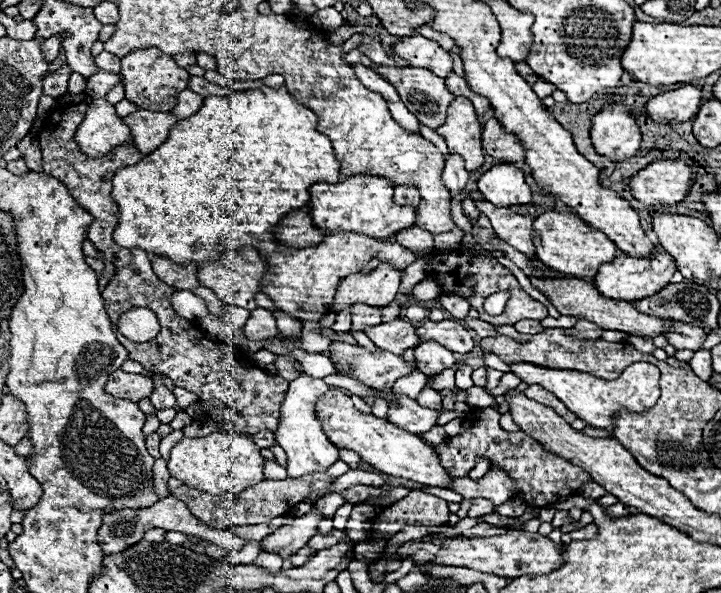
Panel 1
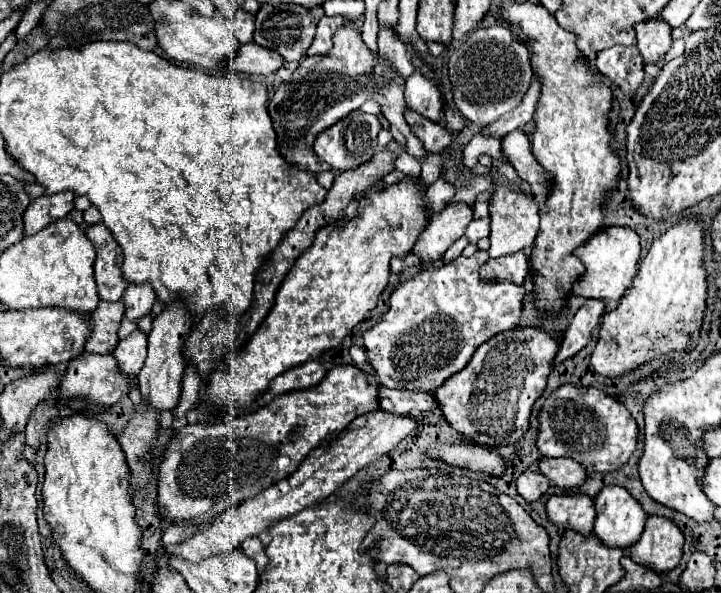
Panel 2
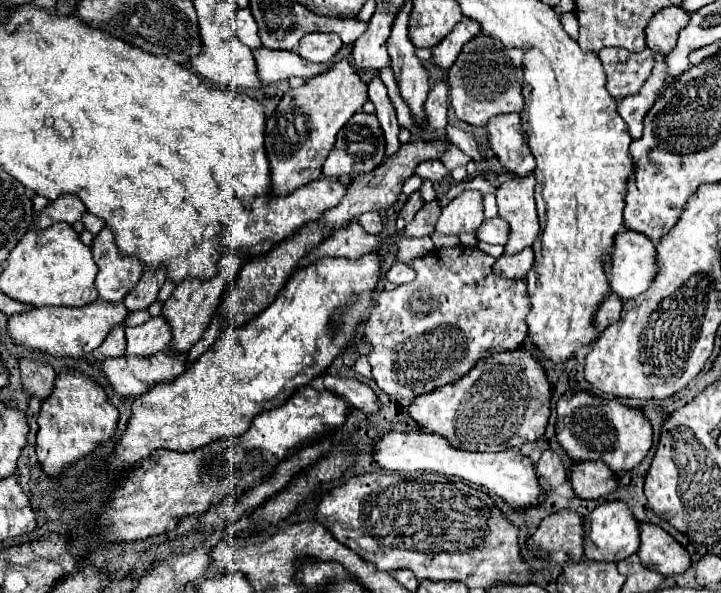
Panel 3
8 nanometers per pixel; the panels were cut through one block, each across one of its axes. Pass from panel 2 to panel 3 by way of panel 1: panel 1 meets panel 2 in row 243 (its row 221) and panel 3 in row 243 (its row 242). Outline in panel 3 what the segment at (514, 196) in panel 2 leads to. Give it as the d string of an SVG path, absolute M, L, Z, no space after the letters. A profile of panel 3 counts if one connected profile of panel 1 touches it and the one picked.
M532 174L504 182L500 190L496 190L496 200L500 218L510 224L510 240L506 244L506 252L518 254L524 248L532 246L540 232Z

